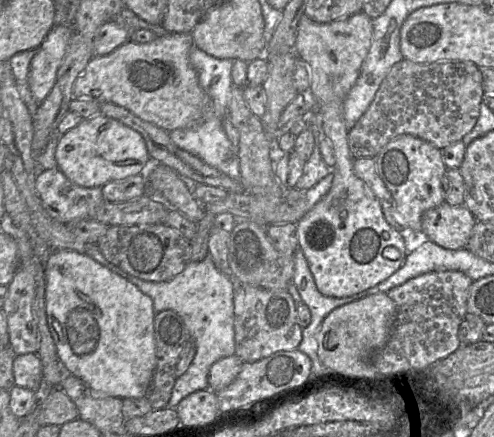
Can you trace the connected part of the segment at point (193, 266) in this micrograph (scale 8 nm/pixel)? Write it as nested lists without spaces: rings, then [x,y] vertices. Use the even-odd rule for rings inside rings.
[[[86,244],[85,254],[148,295],[153,301],[155,314],[163,310],[174,310],[179,314],[190,338],[195,342],[194,359],[187,371],[176,379],[166,407],[176,408],[189,394],[209,388],[208,372],[212,364],[221,358],[235,354],[234,279],[218,270],[209,256],[199,262],[189,261],[181,273],[168,281],[150,282],[137,278],[110,263],[96,244]]]

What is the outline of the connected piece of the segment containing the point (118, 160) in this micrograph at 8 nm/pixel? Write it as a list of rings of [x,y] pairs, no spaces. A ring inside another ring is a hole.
[[[101,113],[83,119],[62,134],[55,150],[57,167],[73,183],[85,188],[101,188],[108,182],[129,176],[146,176],[152,163],[142,135],[122,122]]]

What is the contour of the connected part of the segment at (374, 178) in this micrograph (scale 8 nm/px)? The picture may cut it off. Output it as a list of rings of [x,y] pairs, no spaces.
[[[357,158],[353,161],[355,175],[365,182],[381,204],[387,223],[404,232],[404,220],[398,213],[396,203],[377,172],[375,158]]]

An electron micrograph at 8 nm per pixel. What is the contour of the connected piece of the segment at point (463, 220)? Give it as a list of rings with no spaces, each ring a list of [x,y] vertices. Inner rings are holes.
[[[443,202],[423,213],[420,236],[442,248],[458,250],[465,248],[475,223],[464,205],[451,206]]]

